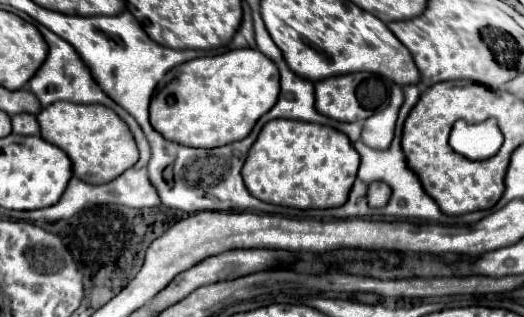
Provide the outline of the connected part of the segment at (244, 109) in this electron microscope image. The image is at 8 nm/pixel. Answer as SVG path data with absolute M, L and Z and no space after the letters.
M234 49L216 57L200 57L176 65L158 83L150 101L150 123L164 137L188 147L222 147L248 137L256 121L272 109L280 95L280 73L272 59L258 49Z

